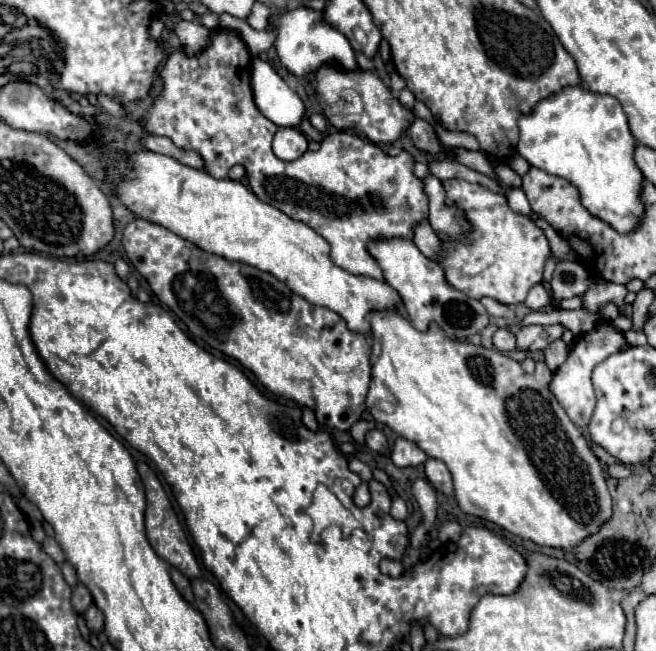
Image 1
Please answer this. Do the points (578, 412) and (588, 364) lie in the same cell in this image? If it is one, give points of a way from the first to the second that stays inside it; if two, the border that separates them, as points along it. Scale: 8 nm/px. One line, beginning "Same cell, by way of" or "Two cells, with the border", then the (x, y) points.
Same cell, by way of (581, 387)

